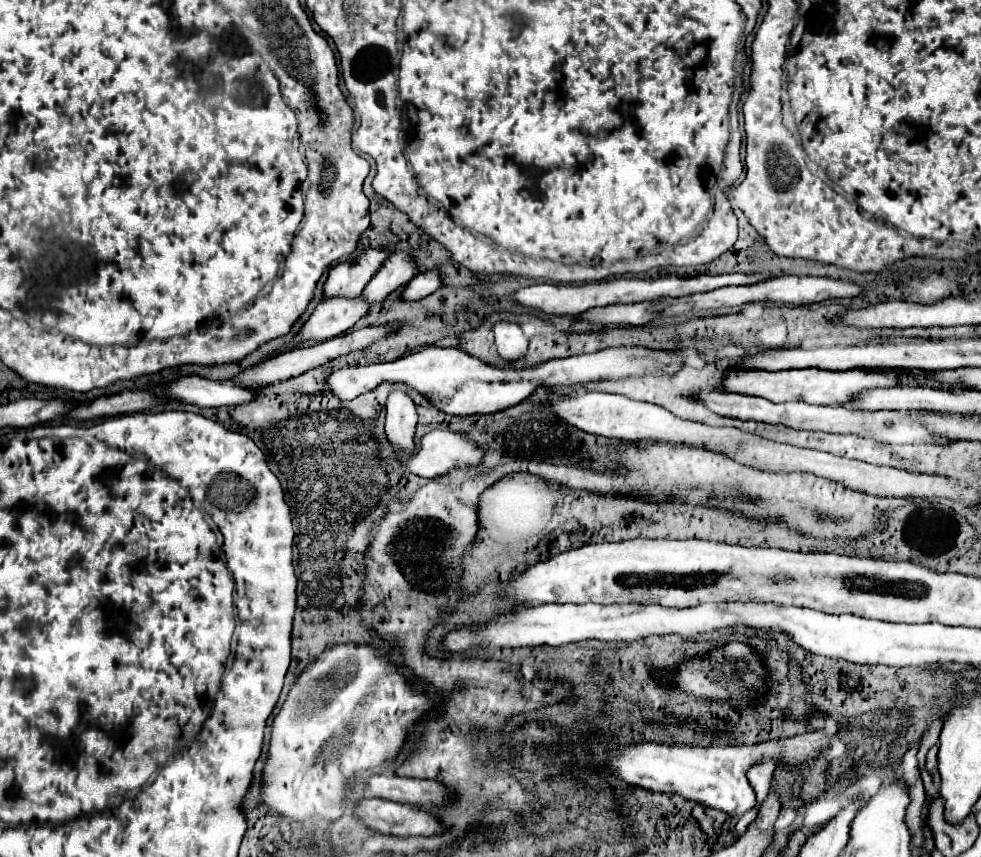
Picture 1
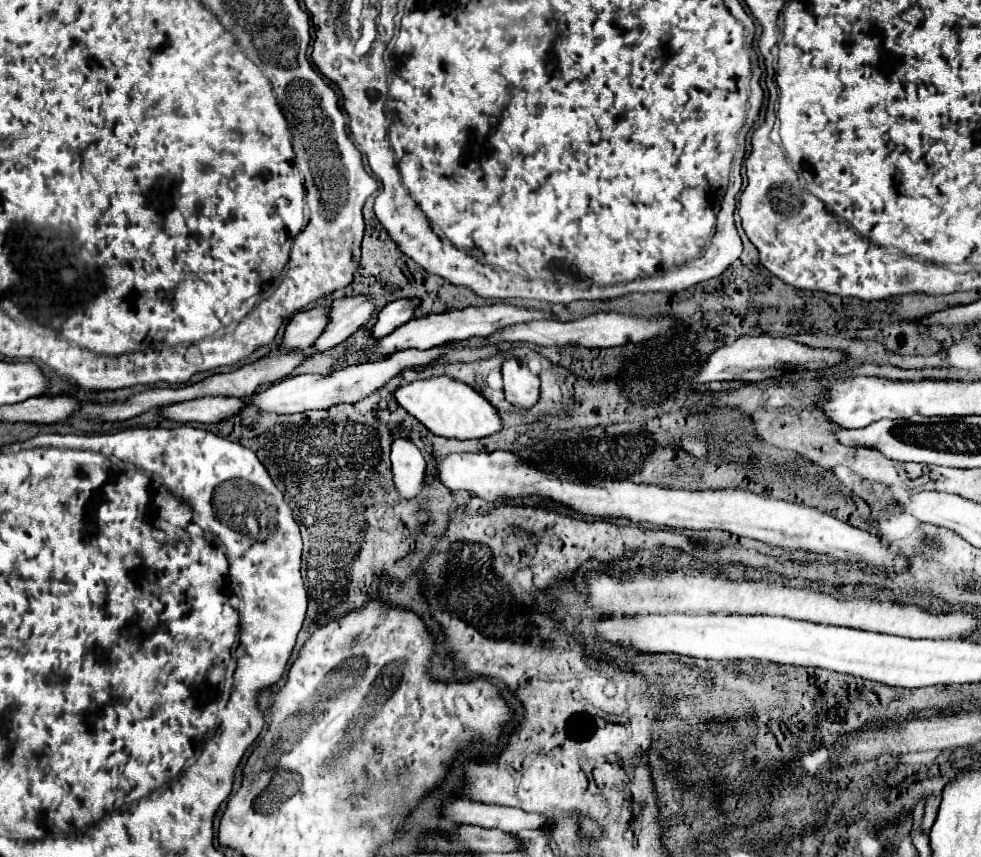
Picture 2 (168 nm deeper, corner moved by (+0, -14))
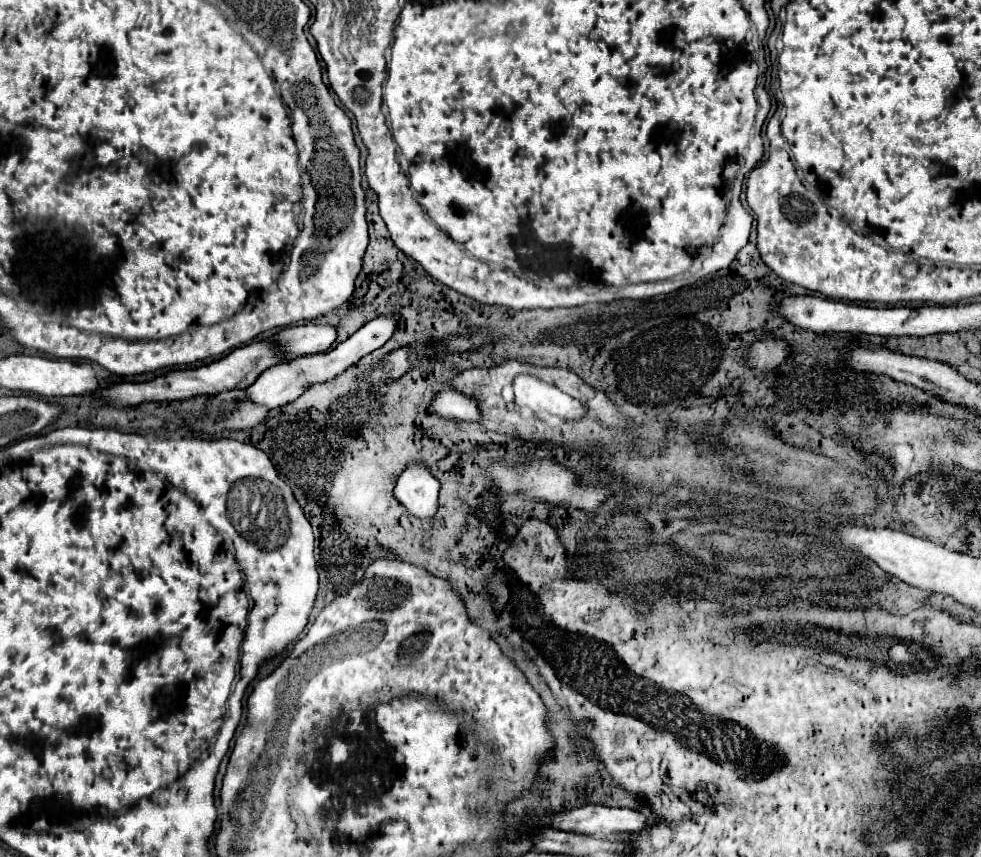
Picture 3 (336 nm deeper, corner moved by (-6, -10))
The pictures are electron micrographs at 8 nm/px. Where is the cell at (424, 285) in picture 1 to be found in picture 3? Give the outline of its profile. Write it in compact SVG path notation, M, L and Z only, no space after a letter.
M374 319L370 323L366 323L364 327L360 327L350 339L346 339L344 343L340 343L336 349L328 351L328 353L314 353L314 355L304 355L286 363L278 363L268 367L246 391L248 397L254 403L264 403L270 409L272 407L282 407L286 403L296 401L308 387L316 385L316 383L326 383L330 379L334 379L336 375L340 375L342 371L346 371L348 367L352 367L354 363L360 361L360 357L372 353L374 349L382 347L390 337L392 331L396 329L396 319Z

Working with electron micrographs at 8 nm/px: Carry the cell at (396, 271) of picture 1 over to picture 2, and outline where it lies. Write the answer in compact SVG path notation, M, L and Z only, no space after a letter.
M350 295L336 299L330 311L330 327L326 327L320 339L316 339L314 347L318 347L318 351L326 351L346 341L366 321L372 319L374 309L376 309L376 301L372 295Z

